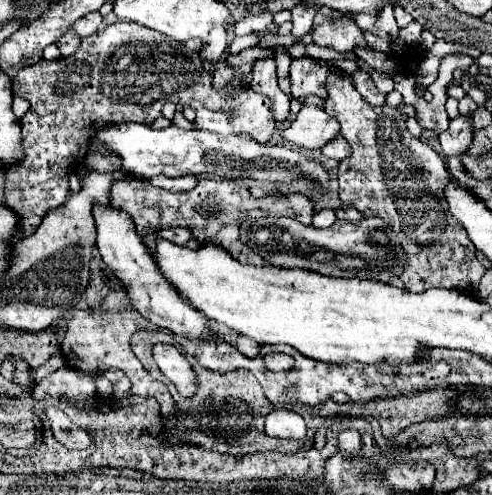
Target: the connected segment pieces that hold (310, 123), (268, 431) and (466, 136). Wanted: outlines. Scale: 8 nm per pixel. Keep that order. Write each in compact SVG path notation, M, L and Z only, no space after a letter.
M303 105L297 119L281 131L281 143L307 149L321 149L335 137L339 137L339 121L317 105Z
M271 408L265 417L265 435L279 439L299 439L306 435L303 417L295 411Z
M459 115L457 119L451 121L449 129L439 135L439 151L443 157L463 155L463 151L469 149L471 137L473 137L471 125L473 125L473 119L465 115Z

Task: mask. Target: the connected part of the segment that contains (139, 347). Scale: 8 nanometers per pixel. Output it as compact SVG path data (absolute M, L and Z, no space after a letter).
M139 331L139 333L135 333L135 335L133 335L133 339L131 339L133 353L137 355L137 359L143 363L143 367L145 367L151 375L161 375L159 367L155 365L153 355L151 355L153 346L159 342L177 346L176 337L160 331Z

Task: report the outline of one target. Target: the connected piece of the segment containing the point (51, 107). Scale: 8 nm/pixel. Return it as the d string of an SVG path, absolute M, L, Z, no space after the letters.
M113 23L103 31L97 31L81 41L77 51L69 57L61 57L55 61L41 59L37 65L23 67L13 79L13 93L27 99L31 103L29 111L21 119L23 129L23 147L25 159L15 165L5 179L5 199L7 207L19 217L19 233L29 237L37 231L43 213L55 205L63 205L69 193L69 175L75 173L79 161L87 155L89 139L103 129L103 125L111 123L153 123L165 103L175 105L191 105L197 113L195 127L199 131L215 131L221 135L247 135L257 143L269 143L275 131L275 121L271 121L269 101L267 97L255 93L253 89L239 89L241 93L231 97L223 97L223 93L215 93L211 89L211 73L203 67L199 55L189 51L183 43L175 39L145 29L135 23Z

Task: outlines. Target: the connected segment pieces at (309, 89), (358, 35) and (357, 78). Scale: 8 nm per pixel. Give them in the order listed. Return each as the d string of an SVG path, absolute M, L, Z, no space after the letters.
M311 57L293 59L291 63L291 95L299 103L305 101L307 95L317 95L321 99L327 99L327 83L329 67L317 65Z
M316 15L313 21L314 41L318 46L327 47L337 52L351 52L353 47L367 47L363 31L351 19L329 21L323 15Z
M357 69L357 71L353 71L353 73L345 73L345 71L343 71L343 75L349 75L349 77L351 77L355 89L361 93L361 97L363 97L369 105L373 105L373 107L385 105L385 95L377 91L377 87L375 87L375 83L373 83L373 79L371 79L369 73L365 73L363 69Z

